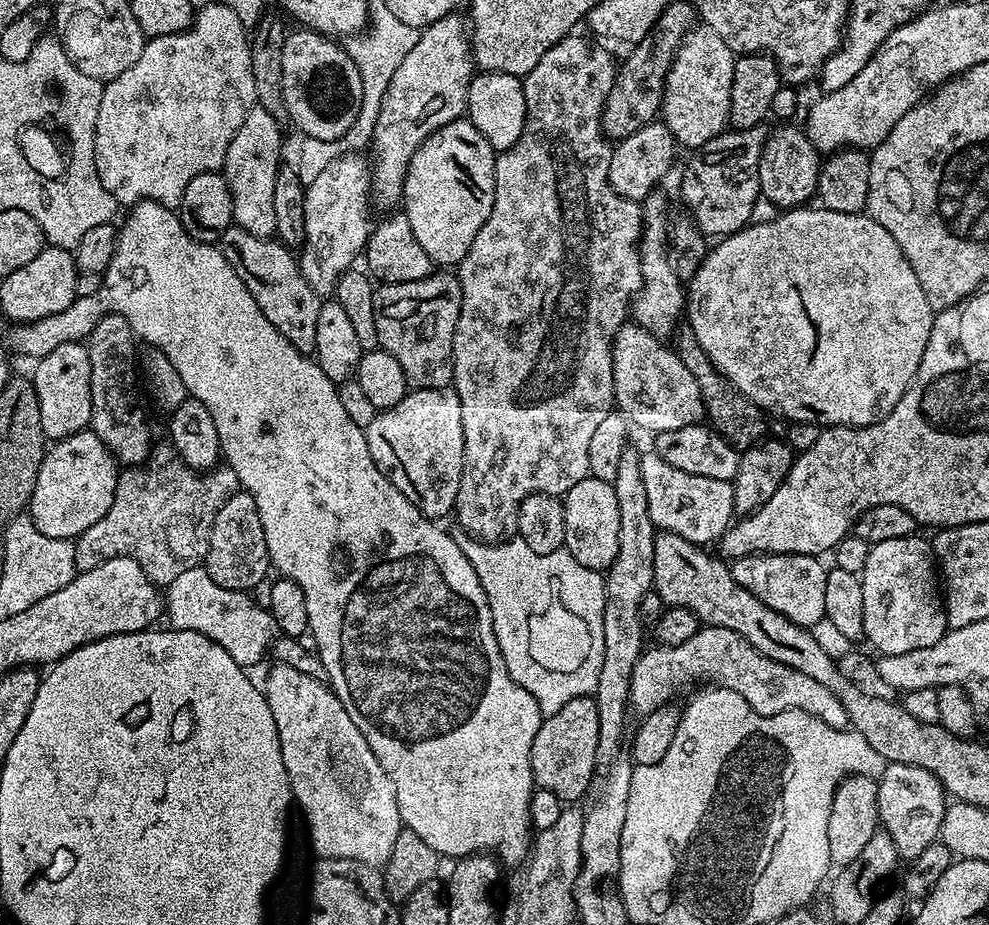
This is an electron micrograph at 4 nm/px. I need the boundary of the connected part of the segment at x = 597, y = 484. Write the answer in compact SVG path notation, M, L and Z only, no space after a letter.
M589 475L582 482L570 486L570 490L562 497L562 503L564 506L564 548L582 566L603 573L614 562L614 554L618 554L620 519L618 518L618 494L615 483L610 480L599 480Z

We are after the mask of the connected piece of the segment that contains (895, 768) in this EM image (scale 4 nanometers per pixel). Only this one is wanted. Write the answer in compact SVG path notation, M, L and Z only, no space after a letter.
M888 764L884 773L878 777L878 814L883 831L888 833L894 842L901 861L907 862L918 858L926 846L937 843L940 839L940 827L948 809L949 801L943 784L930 770L922 770L922 766L906 766L905 764Z

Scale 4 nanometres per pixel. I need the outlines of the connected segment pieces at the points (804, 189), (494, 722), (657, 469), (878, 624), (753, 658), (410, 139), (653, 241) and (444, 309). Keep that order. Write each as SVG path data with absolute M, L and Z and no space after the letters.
M778 126L767 133L760 152L760 194L766 201L777 204L780 210L791 210L807 205L816 196L816 183L820 177L821 157L808 141L807 135L790 126Z
M140 200L131 205L127 212L128 217L125 218L124 225L122 223L119 225L116 234L114 258L110 258L110 266L102 273L100 289L89 296L77 296L73 304L66 306L66 310L58 310L58 314L38 318L29 324L16 324L8 336L9 346L20 356L39 358L50 354L50 350L54 350L59 344L87 341L89 334L92 333L92 327L103 316L115 313L117 316L124 316L126 322L130 322L133 334L143 343L145 340L148 348L156 348L162 354L166 354L166 358L170 358L170 366L178 370L178 378L182 378L185 393L191 399L202 402L206 410L210 410L210 418L214 418L214 426L218 430L223 463L234 470L240 488L249 492L254 498L258 518L262 518L262 530L266 534L266 550L271 567L275 571L277 568L280 571L277 573L283 579L293 580L298 582L298 586L302 586L302 594L306 598L308 632L310 637L312 636L314 651L328 675L327 683L342 702L346 714L350 714L350 722L354 722L362 738L366 738L382 770L386 770L394 786L394 794L398 798L401 825L418 834L419 838L441 857L474 856L491 850L501 865L516 863L519 865L527 860L534 839L530 810L534 791L530 746L534 742L534 734L538 734L542 717L540 707L534 702L534 698L521 684L514 682L506 670L492 629L488 599L477 580L477 575L473 572L473 567L456 545L455 537L443 532L437 521L429 520L420 513L378 471L374 466L374 458L370 458L364 429L350 420L339 402L337 385L333 384L330 378L326 378L326 374L322 374L322 370L311 355L299 352L281 332L270 326L266 314L262 314L258 302L254 302L250 290L242 286L242 278L234 274L234 266L226 262L226 258L215 243L207 244L190 238L182 226L179 215L173 209L159 204L157 200Z
M644 454L640 458L640 470L642 474L642 486L646 490L646 506L648 517L653 525L661 532L673 532L686 538L691 544L708 546L708 543L719 541L720 537L728 531L734 520L732 507L734 506L734 494L729 481L718 478L698 478L698 474L686 474L686 470L674 470L670 462L662 462L655 454Z
M920 534L890 538L868 549L866 566L859 573L862 582L862 618L864 640L877 648L880 656L906 654L906 650L918 650L922 646L934 646L938 638L948 631L948 619L944 613L944 601L938 587L938 565L932 554L931 543Z
M701 626L694 638L686 638L682 646L645 647L638 662L634 662L634 670L630 674L628 706L631 715L636 715L636 718L648 716L652 711L667 705L679 688L695 680L709 680L709 685L728 688L734 694L746 698L749 706L763 716L773 716L779 712L805 712L826 722L826 726L849 727L842 702L838 702L838 698L834 698L834 694L830 694L822 682L814 682L814 678L806 678L806 674L798 674L798 670L766 658L754 650L746 638L722 626Z
M456 14L444 16L423 29L418 42L399 63L386 86L370 141L370 200L375 207L377 204L380 208L388 208L384 210L392 210L401 203L404 176L418 146L430 133L465 115L474 65L470 32L465 21L458 17Z
M660 190L651 191L642 201L642 227L638 245L644 284L631 301L630 316L639 328L659 338L668 338L666 337L668 335L671 337L677 331L686 312L686 288L672 267L672 260L668 257L669 223L670 211L668 212L667 198L660 193Z
M436 270L418 282L381 283L374 294L374 326L378 326L380 348L398 358L398 366L402 366L412 390L447 388L452 382L452 339L462 306L462 290L459 279L448 272Z

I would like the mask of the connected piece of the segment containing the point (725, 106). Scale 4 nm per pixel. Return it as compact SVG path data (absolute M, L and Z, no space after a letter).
M693 26L680 41L668 75L664 77L664 101L662 122L676 139L677 145L684 144L688 150L703 149L715 136L725 131L730 120L732 107L732 82L736 56L714 30Z

